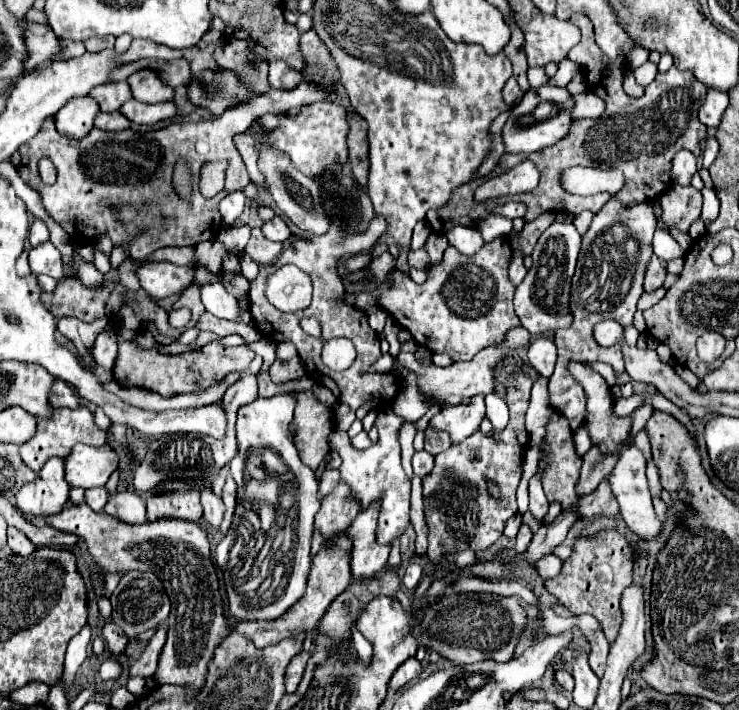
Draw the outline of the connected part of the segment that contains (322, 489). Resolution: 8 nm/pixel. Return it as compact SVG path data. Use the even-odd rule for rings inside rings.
M325 468L319 482L319 494L321 494L321 496L329 494L329 492L331 492L331 490L337 486L339 479L339 470Z

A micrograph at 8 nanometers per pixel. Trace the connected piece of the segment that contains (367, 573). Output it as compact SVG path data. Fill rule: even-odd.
M377 502L369 506L369 510L361 510L349 526L347 534L353 538L353 550L351 550L351 572L353 578L365 580L377 576L381 570L385 570L389 546L381 546L375 538L377 530Z

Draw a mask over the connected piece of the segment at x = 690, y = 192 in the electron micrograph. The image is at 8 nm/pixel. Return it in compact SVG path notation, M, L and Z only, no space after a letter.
M673 184L667 192L661 194L659 202L663 208L663 216L661 216L663 224L673 224L687 233L689 226L701 214L703 198L701 198L701 192L695 190L693 186Z

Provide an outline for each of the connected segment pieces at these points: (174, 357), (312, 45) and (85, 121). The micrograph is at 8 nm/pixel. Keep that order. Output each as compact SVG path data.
M121 342L119 354L117 354L117 360L113 366L113 376L121 386L145 388L145 390L161 394L163 398L169 398L175 394L203 390L203 388L219 382L229 372L247 370L253 356L255 356L253 350L249 350L247 346L227 348L219 342L209 342L201 350L183 352L183 354L159 354L153 348L143 350L139 346L135 346L133 342Z
M313 30L301 34L301 52L307 60L307 68L303 72L305 78L321 86L329 86L339 80L335 62L331 60L325 44L319 40L319 36Z
M91 96L75 98L55 114L55 128L63 136L71 136L77 140L85 138L93 128L93 118L97 112L99 106Z

